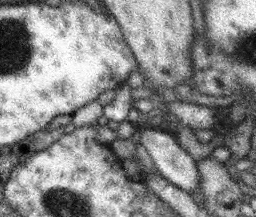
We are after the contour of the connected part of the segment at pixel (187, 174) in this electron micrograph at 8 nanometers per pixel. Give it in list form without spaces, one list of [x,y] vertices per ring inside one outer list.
[[[146,128],[134,140],[144,146],[157,173],[192,199],[198,188],[197,166],[195,160],[172,138],[171,129]]]

